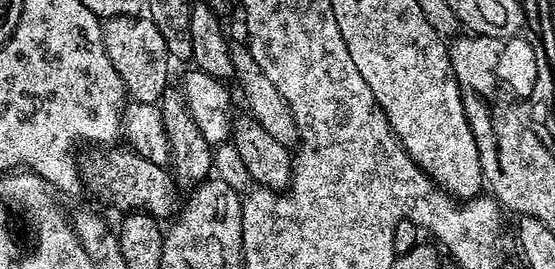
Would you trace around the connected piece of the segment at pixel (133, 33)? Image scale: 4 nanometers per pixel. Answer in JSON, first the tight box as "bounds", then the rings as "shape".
{"bounds":[103,16,170,105],"shape":[[[113,16],[105,19],[103,25],[106,54],[110,54],[110,62],[114,62],[114,70],[118,70],[122,78],[125,93],[137,104],[159,105],[164,99],[164,91],[170,87],[170,57],[162,34],[158,34],[158,26],[147,18],[127,16]]]}

